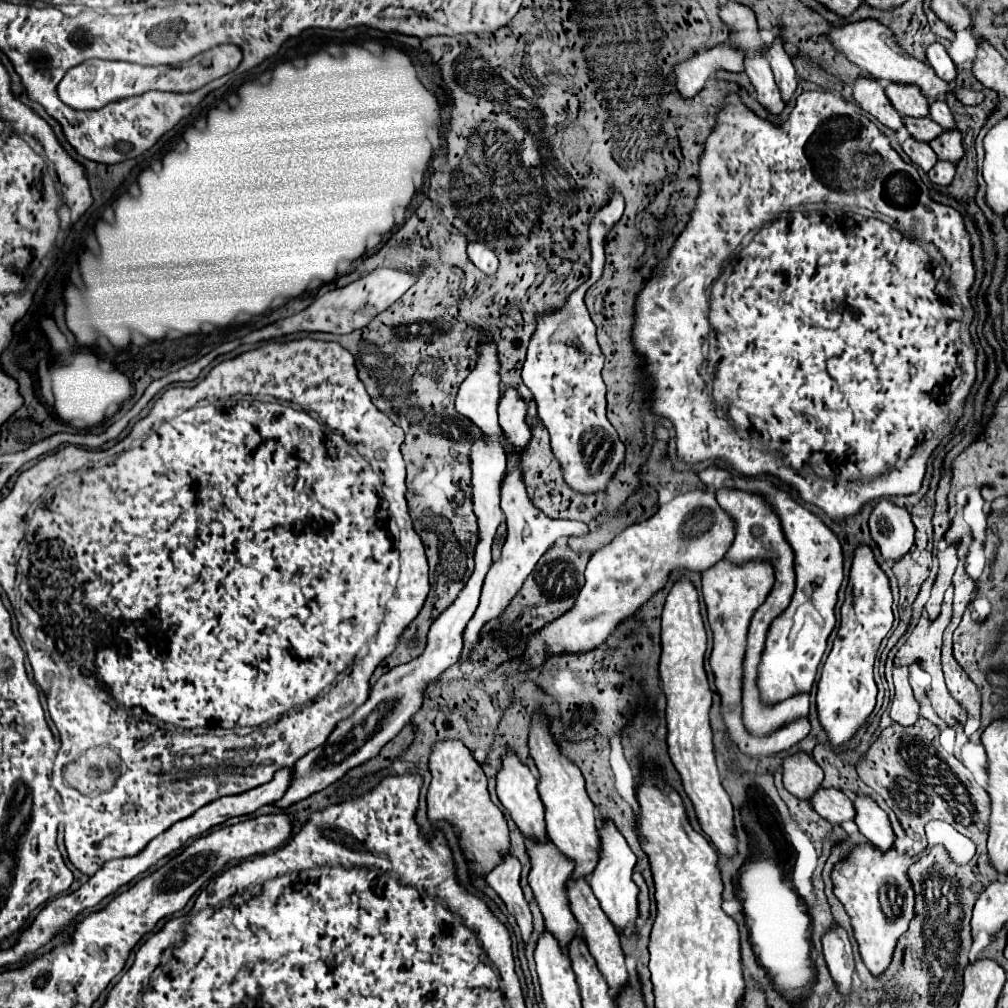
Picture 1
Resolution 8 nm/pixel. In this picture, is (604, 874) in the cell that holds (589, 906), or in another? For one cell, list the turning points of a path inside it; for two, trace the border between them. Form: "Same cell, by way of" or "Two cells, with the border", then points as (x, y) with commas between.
Two cells, with the border (590, 883), (592, 892), (595, 894), (597, 901), (599, 901), (601, 909), (607, 915), (608, 920), (611, 920), (616, 932), (619, 932), (621, 935)

